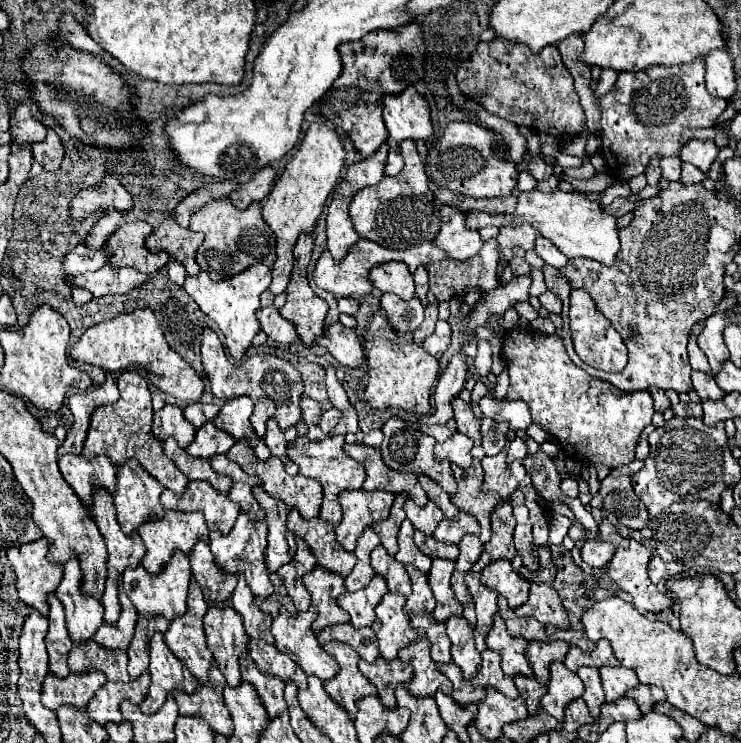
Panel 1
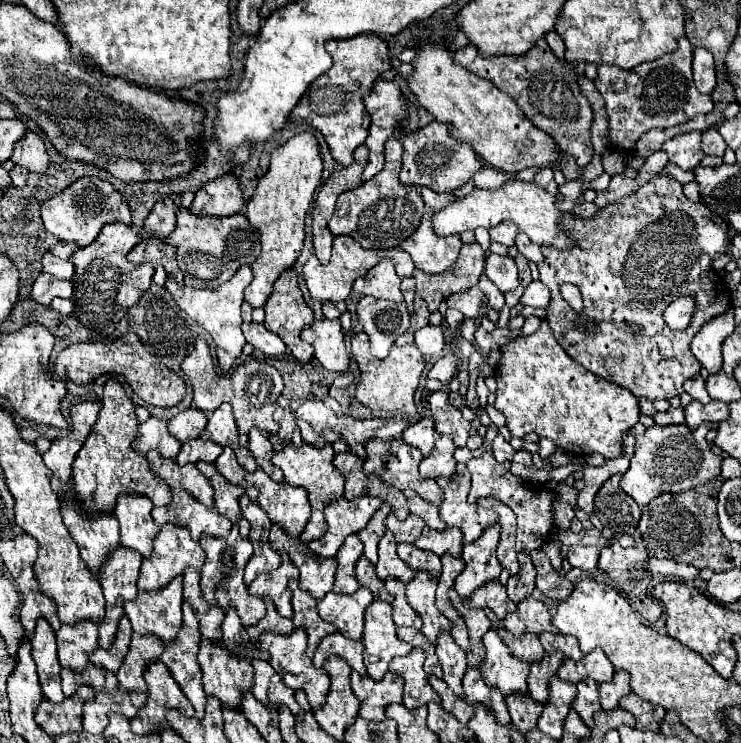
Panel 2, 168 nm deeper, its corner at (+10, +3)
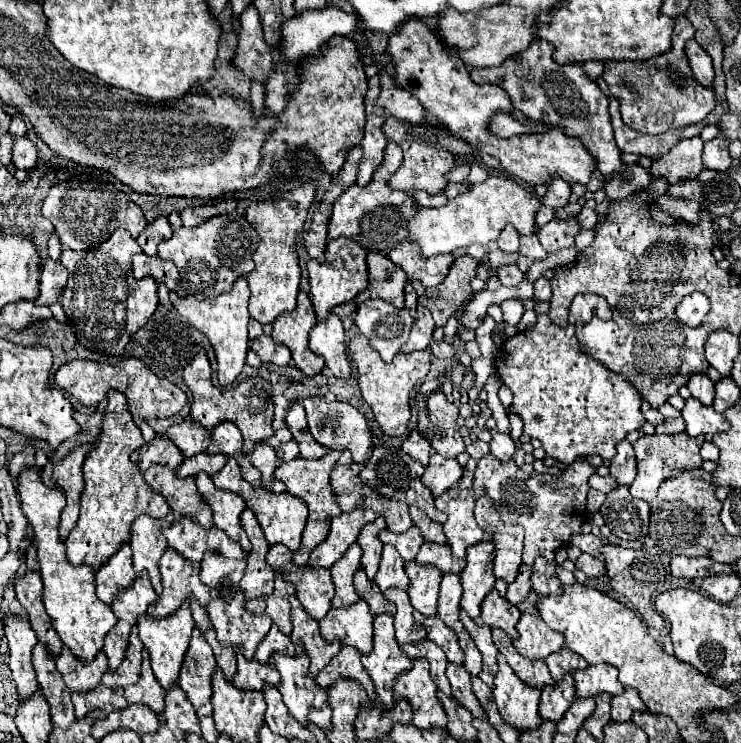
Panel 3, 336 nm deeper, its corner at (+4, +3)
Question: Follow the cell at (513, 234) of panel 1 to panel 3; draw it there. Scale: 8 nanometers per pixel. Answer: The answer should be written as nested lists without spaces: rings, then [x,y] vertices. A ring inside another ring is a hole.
[[[506,226],[506,228],[502,230],[500,238],[498,238],[500,250],[504,250],[504,252],[518,252],[518,238],[520,238],[520,234],[516,232],[516,228]]]

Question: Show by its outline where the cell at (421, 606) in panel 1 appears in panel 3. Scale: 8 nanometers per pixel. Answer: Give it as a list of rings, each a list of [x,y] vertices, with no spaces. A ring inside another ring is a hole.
[[[390,588],[388,592],[384,592],[386,600],[394,602],[396,604],[396,614],[394,614],[394,628],[396,628],[396,642],[400,646],[404,644],[416,644],[416,642],[422,642],[426,638],[426,632],[424,628],[420,628],[420,624],[414,622],[412,618],[412,604],[408,600],[408,594],[406,592],[400,592],[400,590],[394,590]]]

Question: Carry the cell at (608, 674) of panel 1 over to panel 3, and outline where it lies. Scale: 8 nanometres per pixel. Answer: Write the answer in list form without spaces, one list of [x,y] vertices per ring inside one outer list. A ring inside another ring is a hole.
[[[626,688],[624,694],[612,698],[612,720],[614,722],[626,722],[632,718],[634,712],[644,710],[644,702],[640,696],[636,696],[634,688]]]

